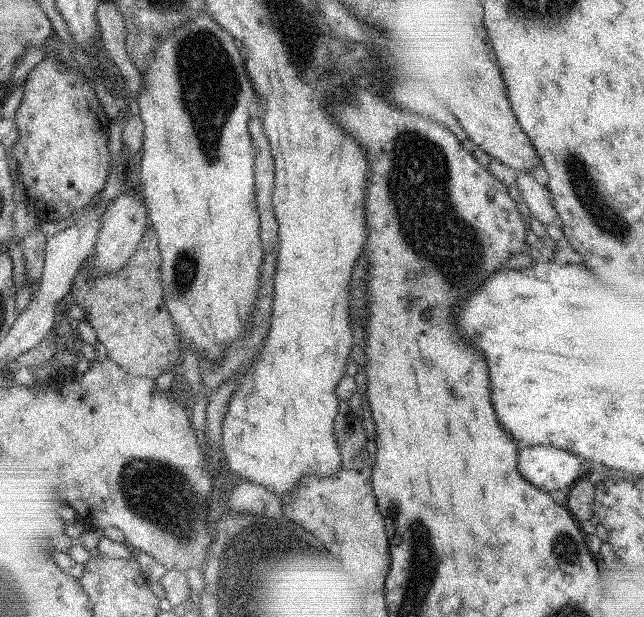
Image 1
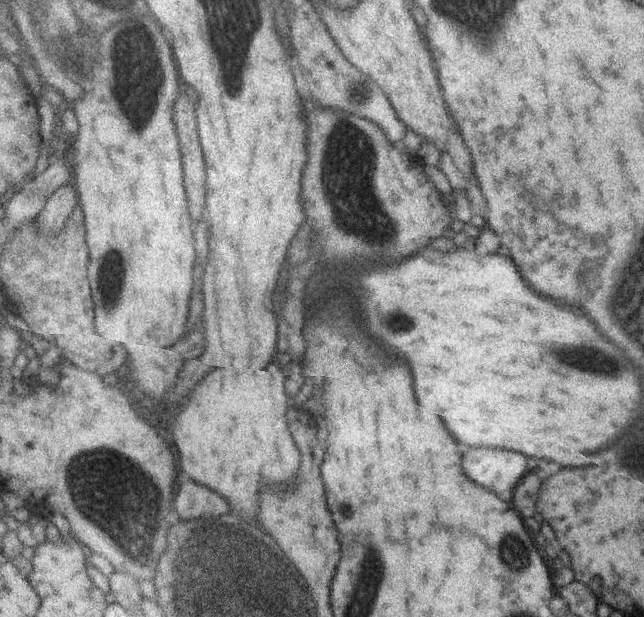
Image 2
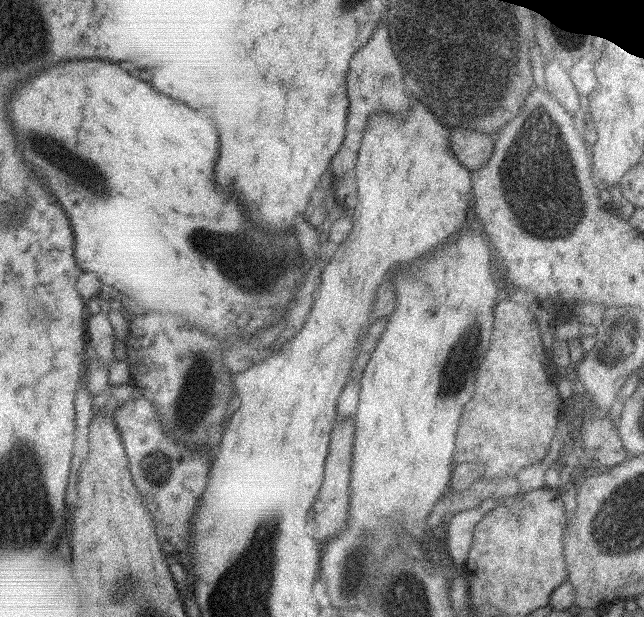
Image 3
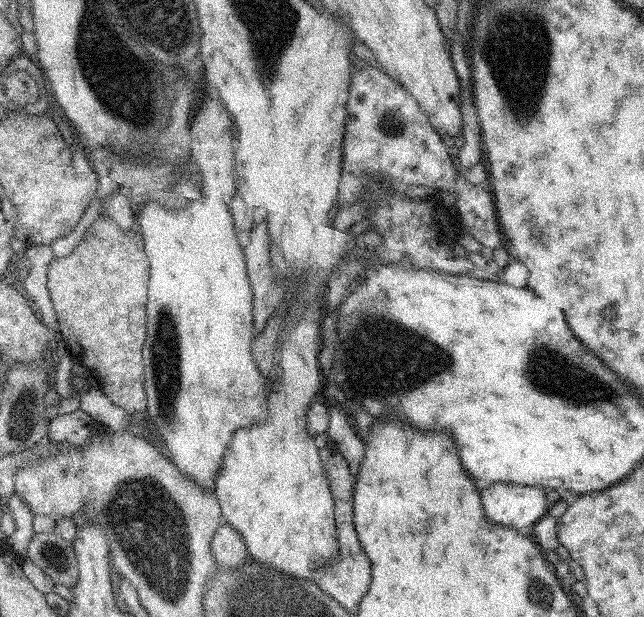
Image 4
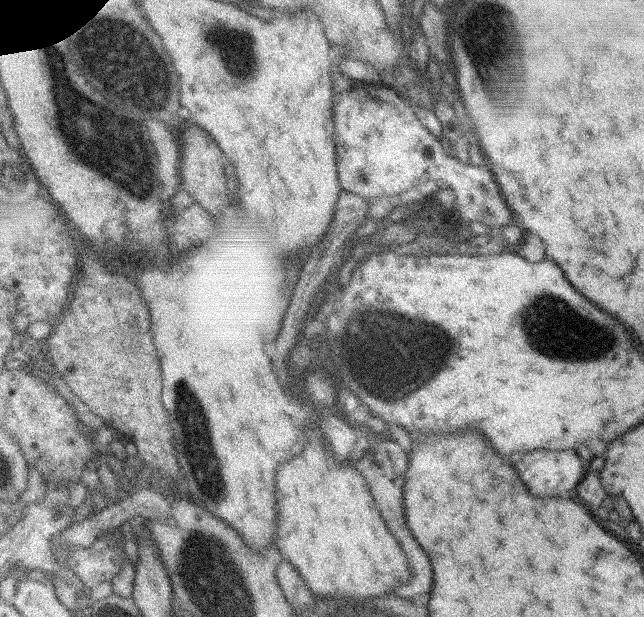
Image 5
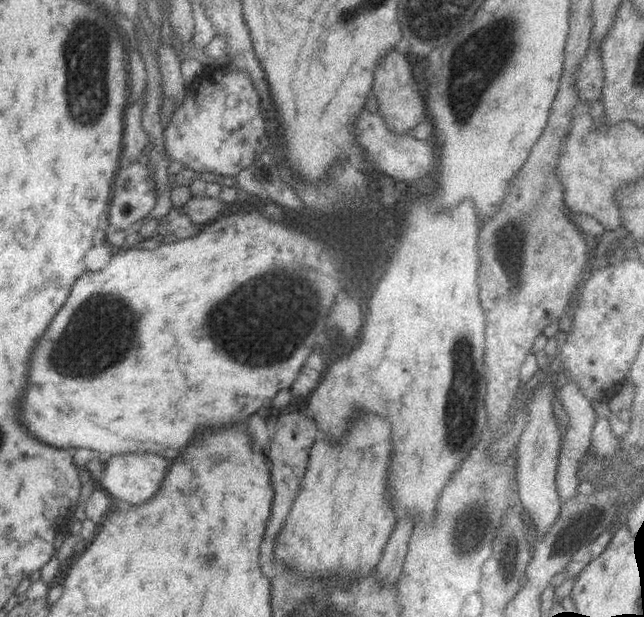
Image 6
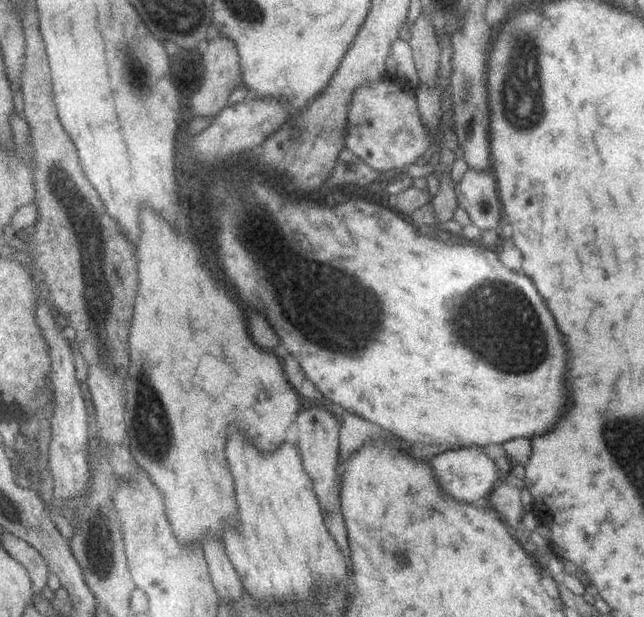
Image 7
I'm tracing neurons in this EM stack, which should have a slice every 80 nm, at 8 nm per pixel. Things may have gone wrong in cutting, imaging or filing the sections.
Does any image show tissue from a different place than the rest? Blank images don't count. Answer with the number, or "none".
none

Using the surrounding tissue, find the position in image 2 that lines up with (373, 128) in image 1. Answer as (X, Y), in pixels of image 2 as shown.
(302, 115)

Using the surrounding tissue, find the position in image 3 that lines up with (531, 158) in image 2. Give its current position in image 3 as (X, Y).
(17, 348)

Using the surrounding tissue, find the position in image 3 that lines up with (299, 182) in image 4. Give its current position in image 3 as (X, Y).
(263, 444)

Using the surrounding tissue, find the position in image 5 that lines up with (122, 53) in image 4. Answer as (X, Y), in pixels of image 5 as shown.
(100, 117)

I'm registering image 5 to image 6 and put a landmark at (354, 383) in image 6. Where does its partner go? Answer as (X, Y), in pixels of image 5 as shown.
(306, 431)

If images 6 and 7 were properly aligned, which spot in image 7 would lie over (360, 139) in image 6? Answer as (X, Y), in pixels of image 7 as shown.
(247, 134)

